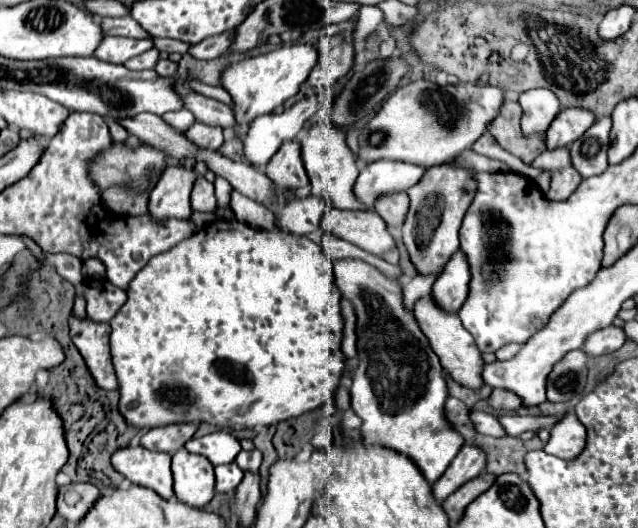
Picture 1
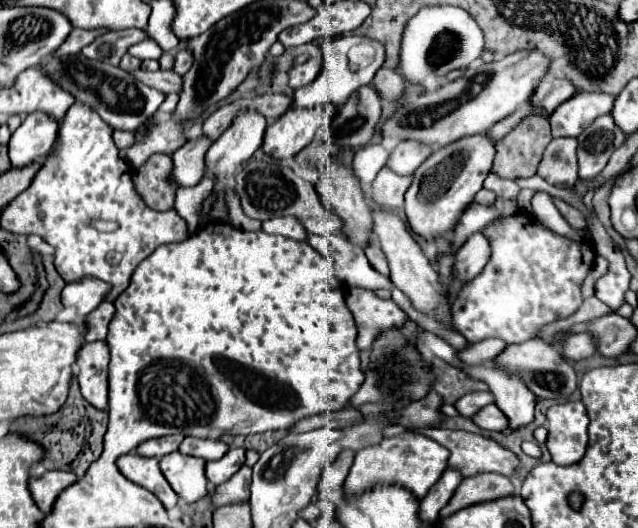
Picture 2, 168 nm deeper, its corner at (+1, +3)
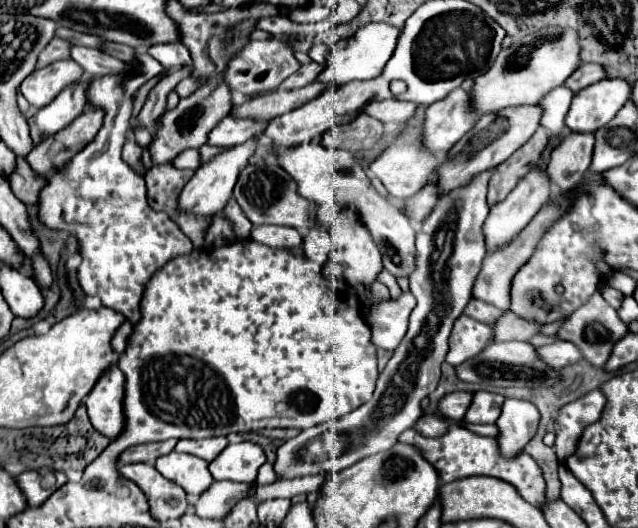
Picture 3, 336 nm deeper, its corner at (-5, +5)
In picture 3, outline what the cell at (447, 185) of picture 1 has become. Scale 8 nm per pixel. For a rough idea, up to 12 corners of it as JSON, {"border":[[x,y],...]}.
{"border":[[538,106],[484,114],[436,168],[438,198],[512,156]]}

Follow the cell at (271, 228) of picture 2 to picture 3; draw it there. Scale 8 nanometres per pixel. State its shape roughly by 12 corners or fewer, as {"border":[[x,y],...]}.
{"border":[[256,226],[256,242],[298,248],[302,236],[290,226]]}

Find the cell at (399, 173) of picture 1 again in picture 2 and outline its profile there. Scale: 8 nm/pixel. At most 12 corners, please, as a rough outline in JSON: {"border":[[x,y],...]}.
{"border":[[416,140],[400,142],[390,154],[388,168],[414,174],[434,150]]}

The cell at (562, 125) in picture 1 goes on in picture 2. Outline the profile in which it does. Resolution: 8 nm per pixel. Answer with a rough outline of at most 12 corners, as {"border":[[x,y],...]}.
{"border":[[574,94],[552,112],[552,136],[580,136],[616,98]]}

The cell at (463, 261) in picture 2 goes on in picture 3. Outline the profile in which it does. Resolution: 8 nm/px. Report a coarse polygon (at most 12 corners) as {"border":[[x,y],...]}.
{"border":[[538,168],[484,222],[488,252],[508,246],[550,196]]}

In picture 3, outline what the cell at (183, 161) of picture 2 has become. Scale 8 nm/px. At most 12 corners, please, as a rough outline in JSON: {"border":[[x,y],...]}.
{"border":[[226,116],[208,146],[228,148],[260,134],[266,124]]}

